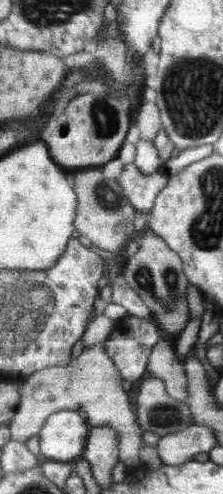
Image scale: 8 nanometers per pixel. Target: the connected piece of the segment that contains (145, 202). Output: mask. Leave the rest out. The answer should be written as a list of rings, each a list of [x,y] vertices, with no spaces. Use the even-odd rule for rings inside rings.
[[[127,164],[118,182],[137,212],[149,216],[161,190],[169,183],[169,177],[164,170],[156,174],[144,174],[135,164]]]

